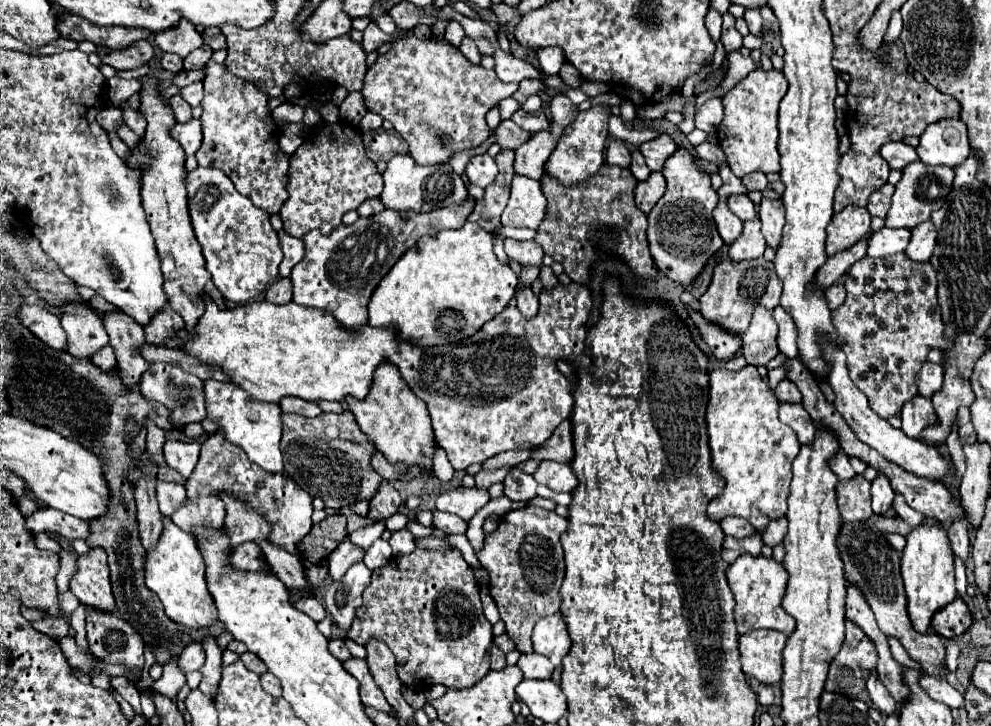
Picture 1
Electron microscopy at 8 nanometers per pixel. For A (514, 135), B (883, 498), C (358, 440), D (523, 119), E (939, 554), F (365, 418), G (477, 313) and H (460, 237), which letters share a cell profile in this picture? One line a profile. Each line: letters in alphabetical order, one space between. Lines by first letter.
A
B
C
D
E
F
G H

